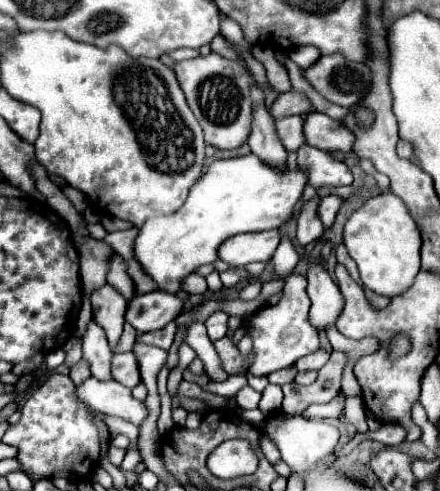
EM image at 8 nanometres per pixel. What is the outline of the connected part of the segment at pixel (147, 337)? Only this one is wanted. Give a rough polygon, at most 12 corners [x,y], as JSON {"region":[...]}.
{"region":[[175,323],[137,337],[139,343],[169,349]]}

